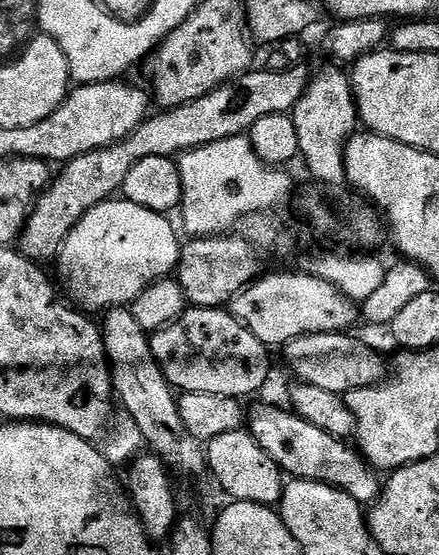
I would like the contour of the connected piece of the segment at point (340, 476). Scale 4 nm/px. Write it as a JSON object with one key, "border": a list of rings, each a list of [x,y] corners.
{"border":[[[258,403],[254,408],[251,406],[248,411],[248,430],[256,445],[260,445],[260,449],[264,449],[272,461],[276,461],[283,476],[335,487],[363,505],[378,502],[383,489],[380,479],[378,483],[379,472],[369,466],[349,442],[332,437],[332,433],[304,421],[293,410],[286,408],[285,411],[270,403]]]}

